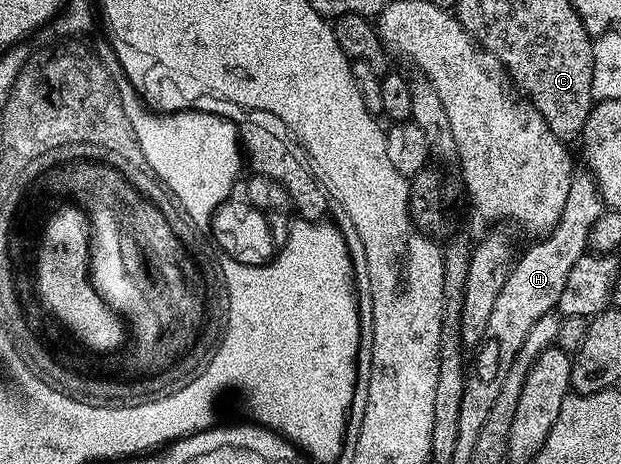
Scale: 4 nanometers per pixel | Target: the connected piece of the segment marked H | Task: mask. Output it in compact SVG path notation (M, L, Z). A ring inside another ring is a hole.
M576 174L568 191L567 202L559 221L543 238L531 246L516 260L509 272L508 279L495 301L491 318L488 320L488 334L483 350L489 356L482 361L485 369L500 370L505 360L512 360L523 345L523 340L543 315L552 312L566 289L567 277L578 259L588 250L588 239L592 225L603 212L600 190L590 174ZM491 355L494 355L491 356Z

